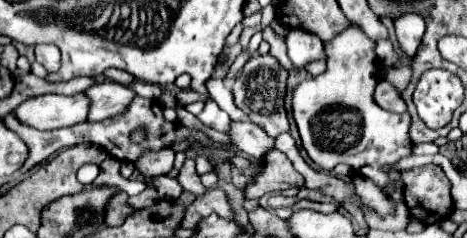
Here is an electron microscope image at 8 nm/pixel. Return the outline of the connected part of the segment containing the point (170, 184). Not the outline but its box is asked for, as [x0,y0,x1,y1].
[150,175,182,201]

